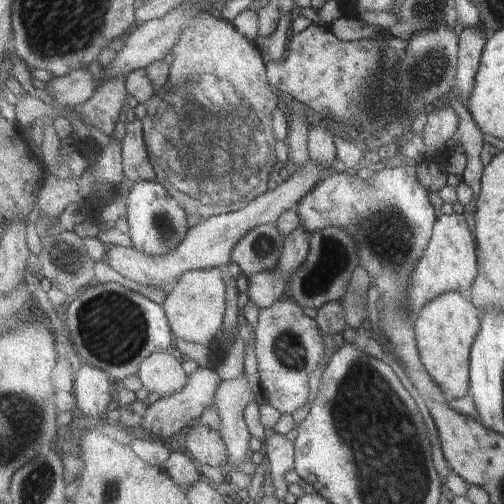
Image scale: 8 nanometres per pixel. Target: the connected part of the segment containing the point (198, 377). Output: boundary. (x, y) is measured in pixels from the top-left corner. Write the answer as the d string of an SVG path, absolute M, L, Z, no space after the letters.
M199 367L189 376L188 385L170 397L161 397L148 406L144 414L143 428L163 437L172 437L179 434L185 426L195 422L205 408L216 407L216 394L220 387L221 376L215 370Z

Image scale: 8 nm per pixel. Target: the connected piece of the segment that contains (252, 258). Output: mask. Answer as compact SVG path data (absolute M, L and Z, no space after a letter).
M263 225L248 232L232 250L235 262L247 278L261 271L272 271L280 262L286 237L275 225Z

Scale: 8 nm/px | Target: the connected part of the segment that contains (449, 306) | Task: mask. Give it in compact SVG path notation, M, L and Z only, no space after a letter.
M459 291L430 300L416 320L416 339L427 372L449 397L464 399L470 393L471 346L482 325L483 311Z

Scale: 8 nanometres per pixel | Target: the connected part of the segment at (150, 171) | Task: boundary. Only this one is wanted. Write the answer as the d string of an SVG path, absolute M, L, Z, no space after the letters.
M141 119L125 123L126 133L122 141L124 178L129 182L157 181L158 174L151 162L151 152L144 137Z

